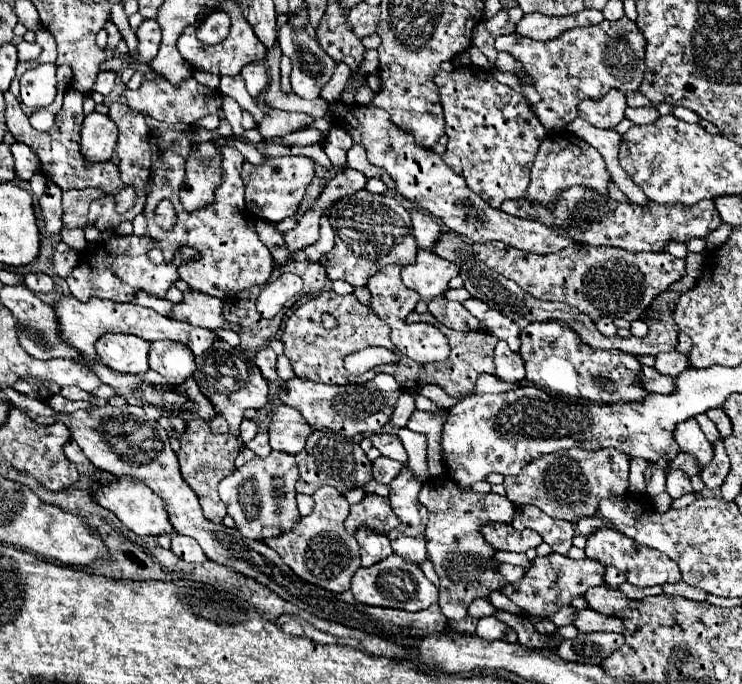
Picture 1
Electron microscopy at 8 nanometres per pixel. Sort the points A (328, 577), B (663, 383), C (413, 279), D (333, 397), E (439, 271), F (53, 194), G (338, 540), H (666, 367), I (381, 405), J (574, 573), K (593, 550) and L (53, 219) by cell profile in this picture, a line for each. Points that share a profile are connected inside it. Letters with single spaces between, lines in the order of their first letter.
A G
B
C E
D I
F L
H
J
K

